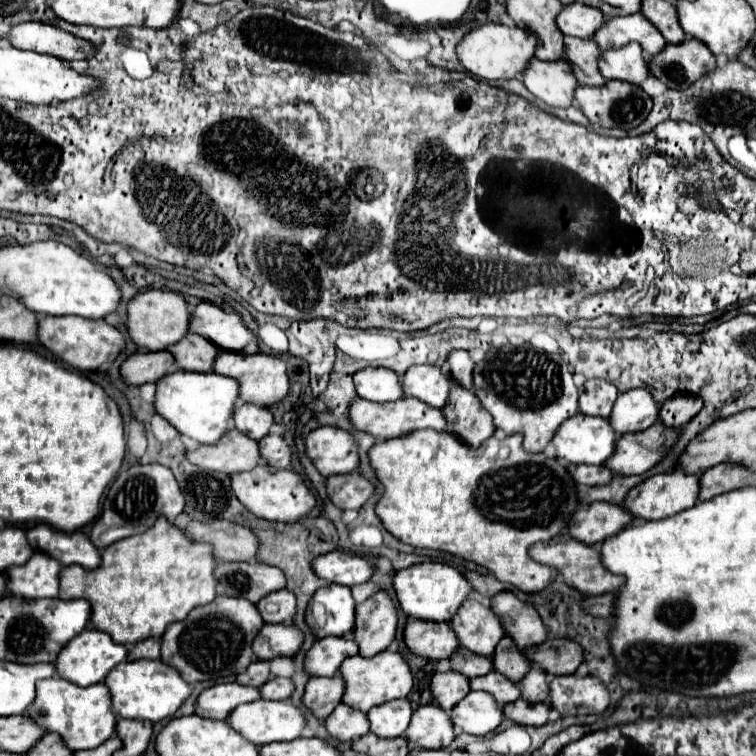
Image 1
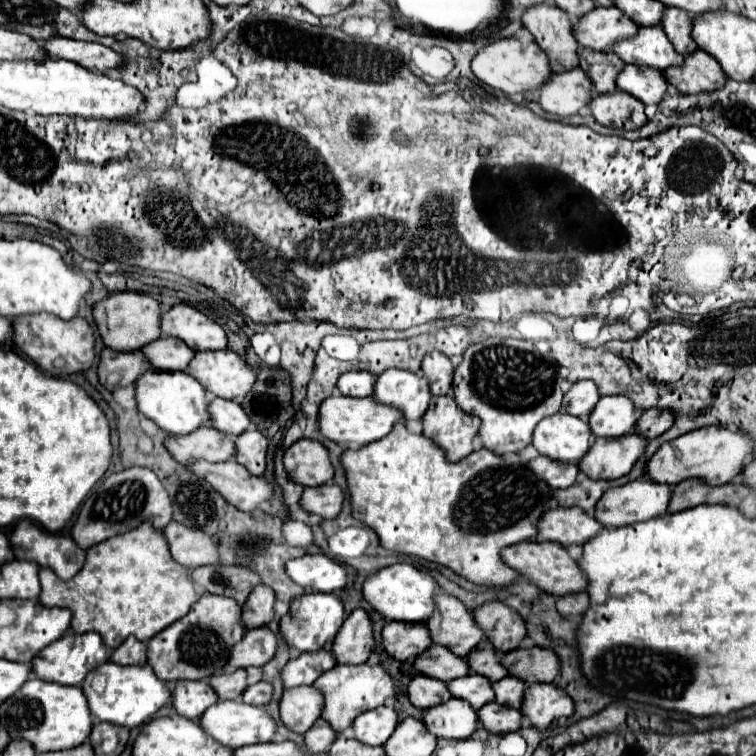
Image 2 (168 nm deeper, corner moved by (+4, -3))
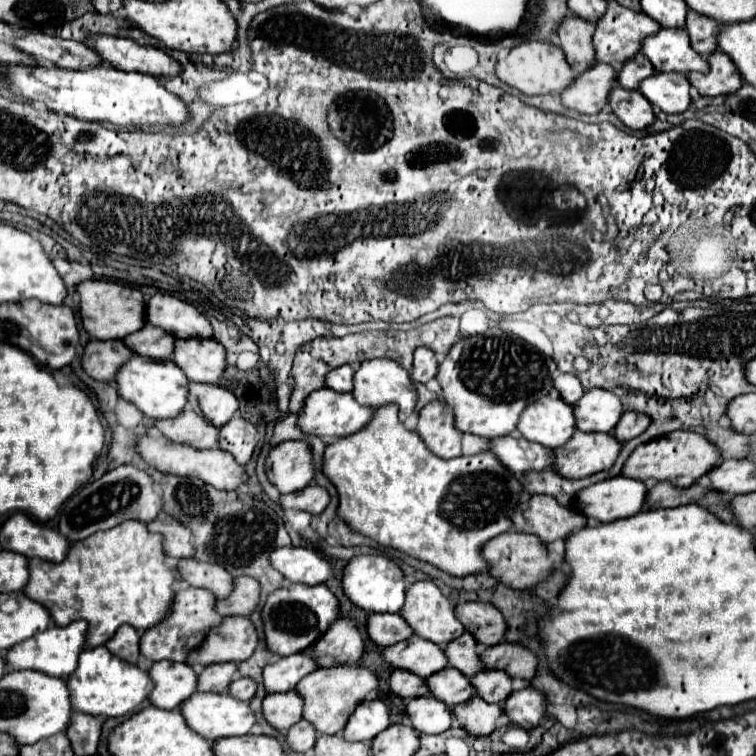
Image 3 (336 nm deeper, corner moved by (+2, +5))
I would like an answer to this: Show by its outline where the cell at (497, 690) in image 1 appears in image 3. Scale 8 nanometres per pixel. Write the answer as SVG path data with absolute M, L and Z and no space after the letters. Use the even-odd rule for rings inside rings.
M454 668L440 670L438 674L430 674L430 678L424 682L430 694L446 702L448 706L456 706L460 702L466 702L466 698L474 696L474 686L470 684L470 680Z

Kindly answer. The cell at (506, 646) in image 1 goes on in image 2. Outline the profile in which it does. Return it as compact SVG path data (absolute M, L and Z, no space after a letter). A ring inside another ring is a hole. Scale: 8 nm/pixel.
M488 640L480 642L476 646L476 650L472 650L468 654L468 664L470 664L472 672L478 672L478 674L490 678L492 682L508 676L508 670L504 670L504 666L500 666L500 654Z

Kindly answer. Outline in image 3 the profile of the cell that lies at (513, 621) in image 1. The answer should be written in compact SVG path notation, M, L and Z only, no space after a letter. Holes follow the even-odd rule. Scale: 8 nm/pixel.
M464 602L454 608L456 618L466 626L466 630L476 638L484 648L496 646L504 640L506 622L502 614L492 604L482 602Z

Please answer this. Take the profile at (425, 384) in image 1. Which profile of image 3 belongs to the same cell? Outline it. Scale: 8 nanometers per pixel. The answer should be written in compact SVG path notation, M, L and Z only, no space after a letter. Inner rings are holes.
M376 358L376 360L362 362L354 374L352 394L354 394L354 400L358 400L358 404L370 406L370 408L378 408L378 406L384 406L388 402L396 402L400 408L400 412L398 412L400 422L404 422L416 406L416 388L412 384L410 374L390 358Z

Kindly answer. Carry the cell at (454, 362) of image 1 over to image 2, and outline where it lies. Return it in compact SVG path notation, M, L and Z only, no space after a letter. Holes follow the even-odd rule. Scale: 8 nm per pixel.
M430 352L422 360L422 372L430 380L430 390L436 396L448 394L452 390L452 374L456 366L454 362L440 352Z

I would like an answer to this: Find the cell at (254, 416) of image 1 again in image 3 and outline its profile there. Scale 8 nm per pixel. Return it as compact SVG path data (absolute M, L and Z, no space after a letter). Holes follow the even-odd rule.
M190 384L194 386L194 396L198 400L202 416L212 426L224 426L236 412L238 412L238 400L236 396L216 384Z

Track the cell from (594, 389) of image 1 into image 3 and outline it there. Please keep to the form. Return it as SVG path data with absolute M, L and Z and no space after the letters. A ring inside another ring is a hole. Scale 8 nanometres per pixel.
M556 374L554 376L554 388L558 390L560 398L566 404L574 404L580 400L580 396L584 394L584 388L580 384L580 380L574 374Z

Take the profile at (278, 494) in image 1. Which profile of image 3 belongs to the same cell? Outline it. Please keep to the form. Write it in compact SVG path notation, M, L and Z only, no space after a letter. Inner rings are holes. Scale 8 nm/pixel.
M138 436L136 438L136 448L144 462L148 466L154 466L160 472L174 474L174 476L188 476L188 478L198 478L218 490L236 490L236 486L244 484L248 480L244 468L224 450L220 448L210 448L210 450L196 450L192 446L182 446L174 444L168 438L152 438L152 436Z

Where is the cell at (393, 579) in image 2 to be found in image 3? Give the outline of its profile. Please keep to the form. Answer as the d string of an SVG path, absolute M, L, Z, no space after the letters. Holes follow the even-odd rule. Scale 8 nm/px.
M354 556L344 566L342 592L358 608L366 612L398 612L404 606L404 574L402 570L384 556Z

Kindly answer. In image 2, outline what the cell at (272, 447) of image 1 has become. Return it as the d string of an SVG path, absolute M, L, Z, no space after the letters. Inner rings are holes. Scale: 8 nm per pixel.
M246 430L236 440L236 462L246 466L252 474L262 476L266 472L268 440L260 430Z

